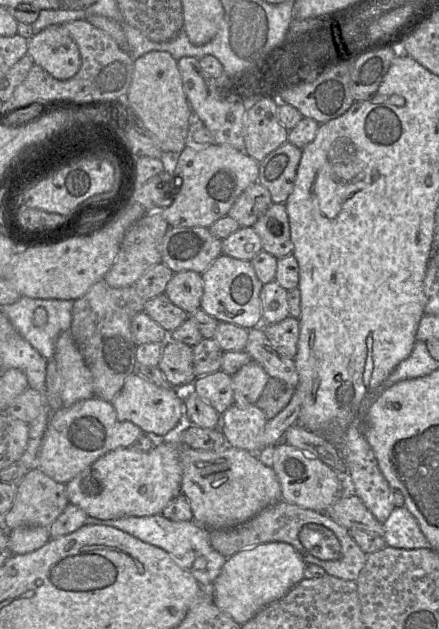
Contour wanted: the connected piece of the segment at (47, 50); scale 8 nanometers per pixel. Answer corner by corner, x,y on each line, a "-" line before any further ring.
50,25
28,41
27,54
34,64
59,80
72,78
80,69
80,51
63,25

